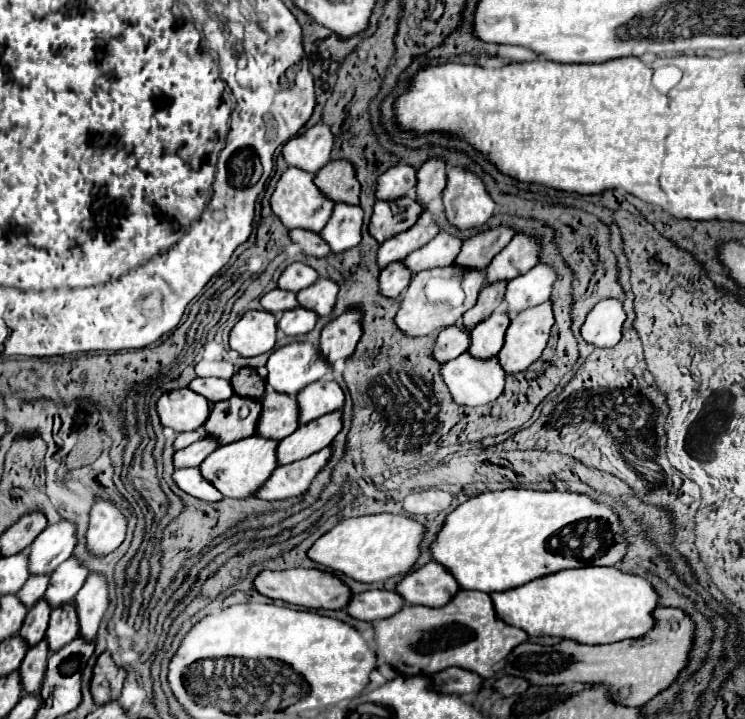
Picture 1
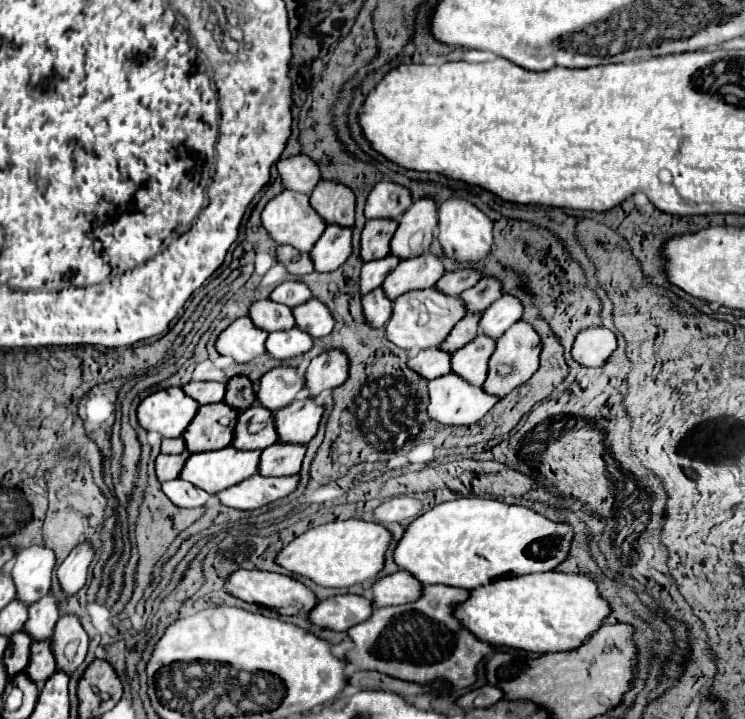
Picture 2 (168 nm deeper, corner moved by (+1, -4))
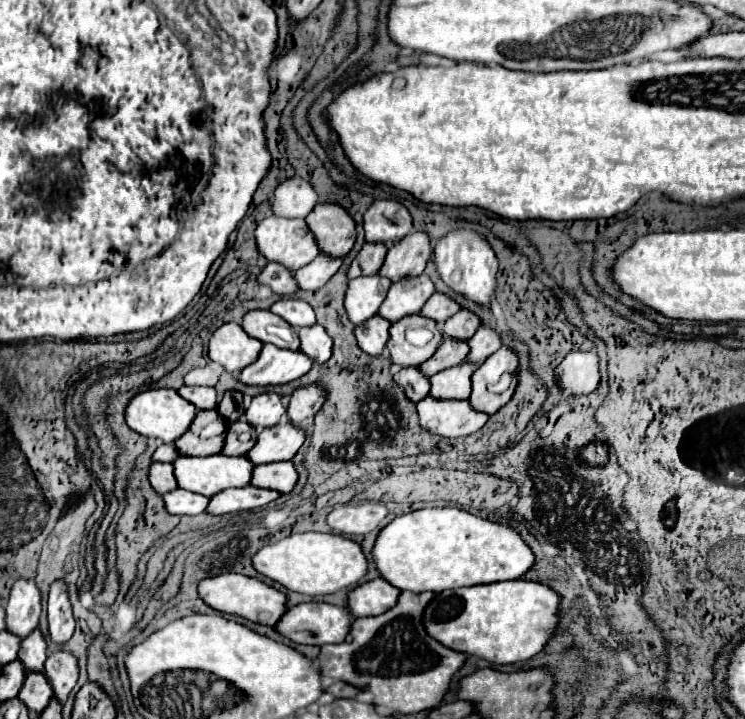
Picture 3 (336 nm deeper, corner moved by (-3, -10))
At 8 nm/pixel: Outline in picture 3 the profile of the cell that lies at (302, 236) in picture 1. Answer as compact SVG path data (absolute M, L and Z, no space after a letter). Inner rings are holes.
M267 263L265 269L259 273L257 281L261 285L269 285L273 293L277 295L291 295L297 291L297 283L293 279L293 273L281 267L279 263Z

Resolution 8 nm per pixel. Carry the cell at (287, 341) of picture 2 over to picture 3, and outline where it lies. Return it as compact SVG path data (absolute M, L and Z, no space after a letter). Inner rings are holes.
M263 345L257 361L245 367L237 375L237 379L243 385L257 387L285 385L303 377L311 365L311 359L307 359L307 355L303 355L301 351L287 351L273 345Z

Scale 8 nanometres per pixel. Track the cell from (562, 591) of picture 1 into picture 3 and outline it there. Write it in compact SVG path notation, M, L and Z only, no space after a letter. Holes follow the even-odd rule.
M501 581L441 591L423 613L427 635L459 653L475 655L493 665L523 663L537 655L557 625L559 595L537 581Z

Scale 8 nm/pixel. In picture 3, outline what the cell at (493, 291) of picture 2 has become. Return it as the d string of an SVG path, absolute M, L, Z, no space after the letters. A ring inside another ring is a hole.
M459 311L455 313L453 317L449 317L443 325L441 325L441 331L445 337L451 337L451 339L457 339L457 341L467 341L473 337L473 333L477 331L479 327L479 319L477 315L473 315L471 311Z

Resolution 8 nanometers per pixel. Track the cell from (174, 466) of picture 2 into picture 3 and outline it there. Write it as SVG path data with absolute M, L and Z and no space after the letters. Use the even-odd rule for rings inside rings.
M151 463L149 483L159 495L165 495L165 493L177 489L177 481L175 481L175 475L173 475L173 465L171 463Z

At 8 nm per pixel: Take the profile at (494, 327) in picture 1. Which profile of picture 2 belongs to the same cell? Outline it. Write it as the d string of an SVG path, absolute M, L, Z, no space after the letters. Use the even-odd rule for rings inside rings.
M479 333L451 357L451 369L471 385L481 387L487 379L487 361L495 351L495 339Z

